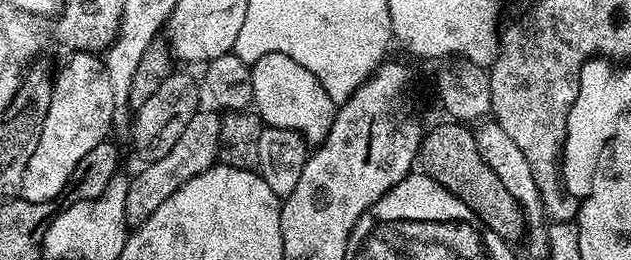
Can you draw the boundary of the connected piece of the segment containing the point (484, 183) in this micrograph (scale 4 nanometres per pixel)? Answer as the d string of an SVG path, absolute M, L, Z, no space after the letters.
M446 121L442 126L435 127L430 134L428 131L421 139L419 162L425 165L422 166L424 173L447 188L450 196L463 200L465 206L471 208L471 212L479 216L481 223L495 232L497 238L503 239L506 244L517 244L520 238L522 241L527 234L527 223L519 200L507 192L503 180L499 180L499 176L491 172L487 160L479 156L476 133L459 121Z

